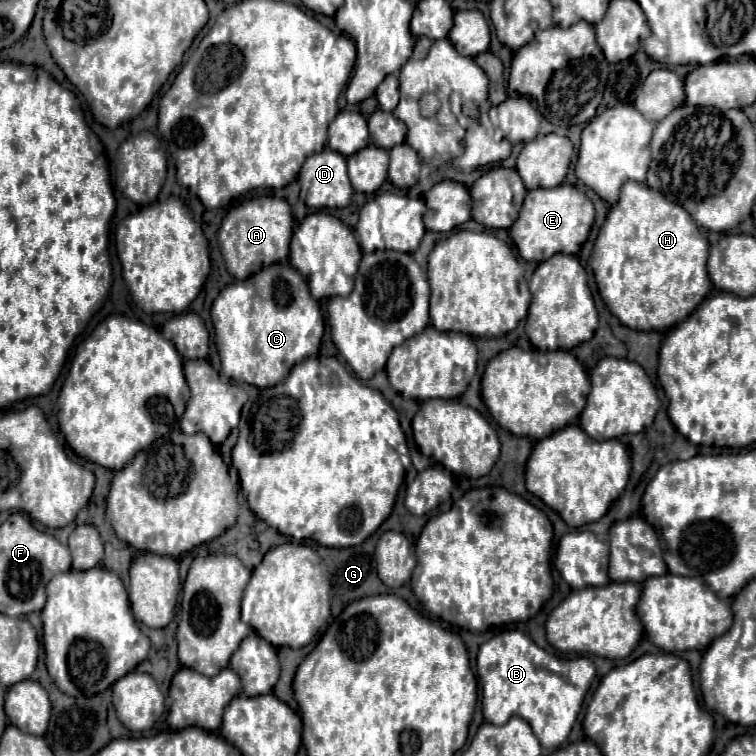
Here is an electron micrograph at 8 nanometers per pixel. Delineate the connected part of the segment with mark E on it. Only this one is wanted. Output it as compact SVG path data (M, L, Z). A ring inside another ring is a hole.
M560 184L556 188L536 188L526 194L522 210L510 228L510 236L524 260L544 262L558 252L578 254L580 246L588 238L592 222L594 204L578 188L570 184Z

